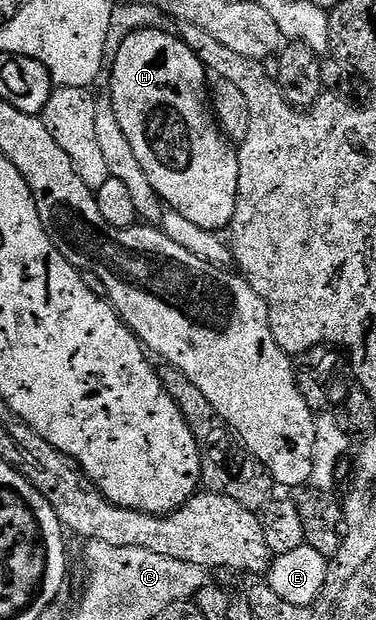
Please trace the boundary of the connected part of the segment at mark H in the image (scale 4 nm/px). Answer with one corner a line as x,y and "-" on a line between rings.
147,27
144,31
135,31
132,35
127,35
123,39
123,44
119,47
119,52
115,55
115,64
111,67
111,86
109,92
112,95
113,109
116,110
117,121
120,122
121,130
128,138
129,145
136,155
137,161
140,162
142,169
148,175
149,181
160,200
170,210
179,211
180,215
187,217
193,224
199,225
201,229
214,233
222,232
230,228
231,218
237,205
237,189
239,188
239,152
233,146
230,139
219,129
218,123
215,122
215,116
209,106
209,72
203,66
197,53
189,49
189,45
183,43
178,34
170,35
167,31
158,31
155,27

